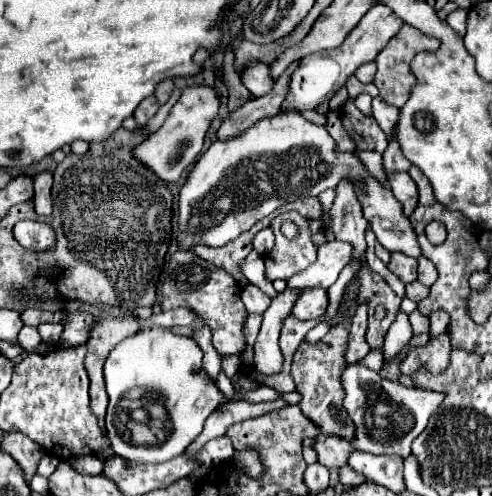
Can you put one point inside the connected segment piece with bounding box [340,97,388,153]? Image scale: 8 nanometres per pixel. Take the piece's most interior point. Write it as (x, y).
(365, 131)

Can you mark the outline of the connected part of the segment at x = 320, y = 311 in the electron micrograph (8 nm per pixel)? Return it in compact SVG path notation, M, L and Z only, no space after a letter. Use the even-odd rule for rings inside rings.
M304 289L300 299L296 301L296 307L292 311L294 317L308 321L308 319L318 319L326 313L328 307L328 293L326 289Z

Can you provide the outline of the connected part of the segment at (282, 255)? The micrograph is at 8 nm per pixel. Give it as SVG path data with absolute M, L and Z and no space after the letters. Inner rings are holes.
M286 211L280 213L272 219L272 231L276 235L276 245L274 249L264 255L264 263L266 263L266 275L270 281L274 279L288 279L296 273L300 273L302 269L306 269L308 265L312 265L316 261L316 251L318 247L312 243L312 233L310 233L310 219L304 215L298 215L296 211ZM282 221L294 221L302 233L298 239L290 241L282 235L280 225Z

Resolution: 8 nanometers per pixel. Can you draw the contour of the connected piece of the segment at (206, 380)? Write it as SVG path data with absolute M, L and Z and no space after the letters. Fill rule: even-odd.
M144 327L136 331L134 335L120 341L108 355L104 363L104 377L106 377L106 391L110 397L108 411L106 411L106 431L108 439L112 441L112 451L120 457L128 457L138 463L164 463L166 459L178 457L186 451L186 447L200 435L206 417L220 407L220 403L226 401L272 401L272 399L286 399L288 405L298 405L302 395L298 391L292 391L288 395L278 395L278 391L272 391L270 387L258 387L254 391L236 391L234 397L226 397L216 383L206 375L202 367L202 351L198 343L192 337L178 337L172 333L170 327ZM132 387L142 389L154 389L162 405L166 407L174 431L172 435L160 443L160 445L136 445L132 443L132 433L128 433L128 423L122 423L122 417L118 417L118 401L128 393Z

